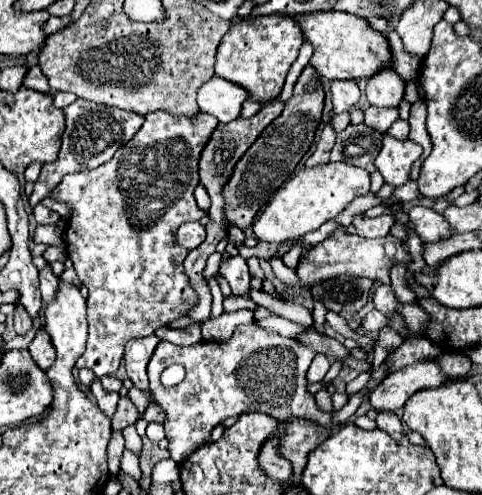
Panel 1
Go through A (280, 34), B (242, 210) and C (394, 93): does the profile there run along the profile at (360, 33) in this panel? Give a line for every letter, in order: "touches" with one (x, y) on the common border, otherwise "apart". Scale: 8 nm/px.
A: touches (298, 26)
B: touches (315, 70)
C: touches (378, 70)

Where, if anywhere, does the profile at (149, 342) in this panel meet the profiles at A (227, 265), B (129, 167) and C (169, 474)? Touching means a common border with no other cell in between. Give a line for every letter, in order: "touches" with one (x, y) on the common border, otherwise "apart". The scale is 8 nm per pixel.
A: apart
B: touches (132, 338)
C: apart

